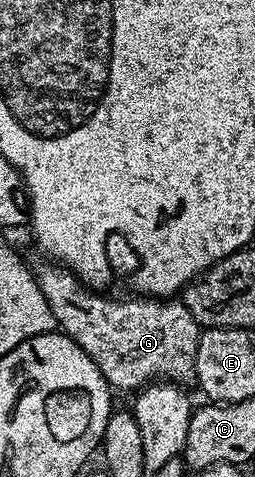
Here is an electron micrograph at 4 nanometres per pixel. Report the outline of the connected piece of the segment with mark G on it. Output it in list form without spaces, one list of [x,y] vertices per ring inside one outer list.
[[[47,263],[37,269],[37,280],[53,311],[55,324],[67,336],[74,339],[77,347],[97,363],[97,371],[105,375],[112,390],[131,389],[138,391],[156,379],[170,379],[176,383],[190,382],[195,376],[195,356],[201,326],[189,315],[189,311],[179,299],[160,299],[146,295],[135,297],[106,297],[106,292],[92,291],[71,272],[70,268],[59,263]]]

